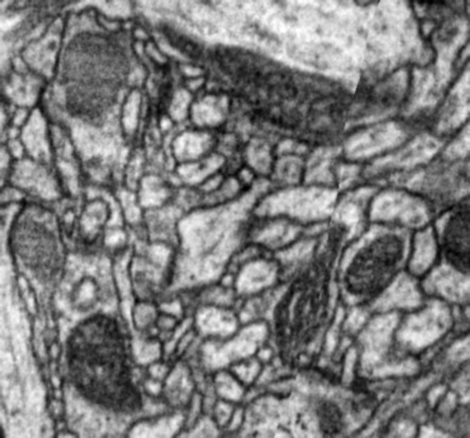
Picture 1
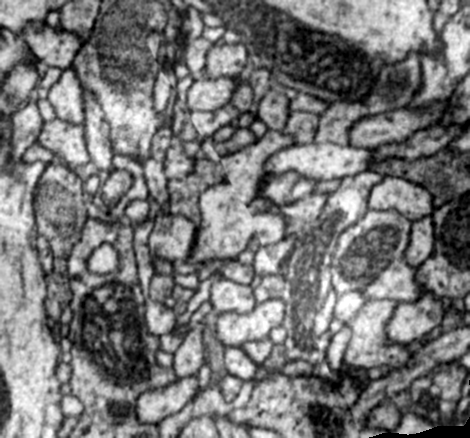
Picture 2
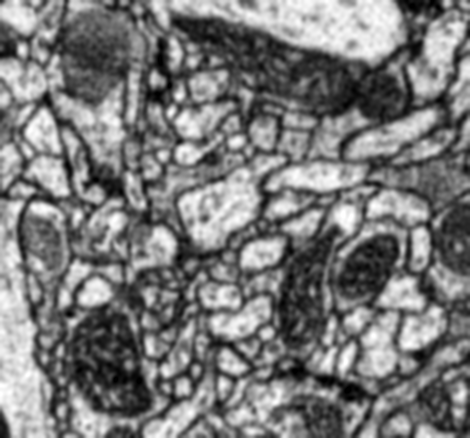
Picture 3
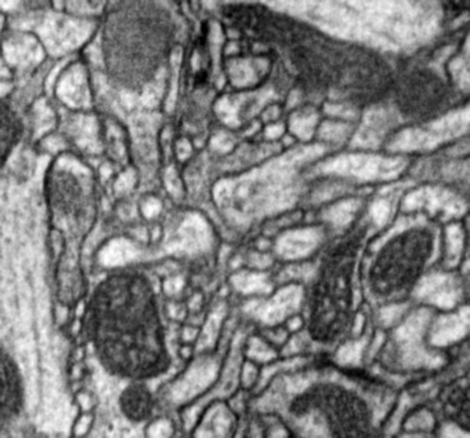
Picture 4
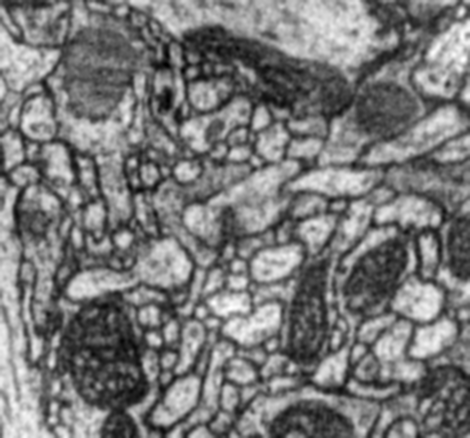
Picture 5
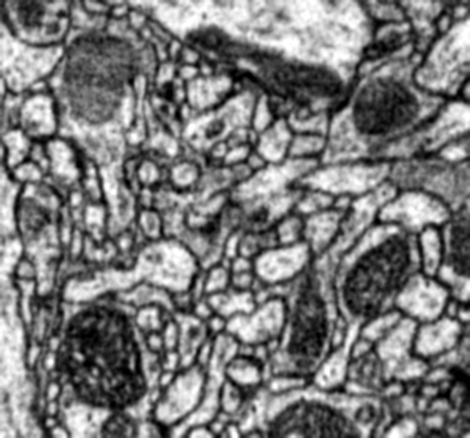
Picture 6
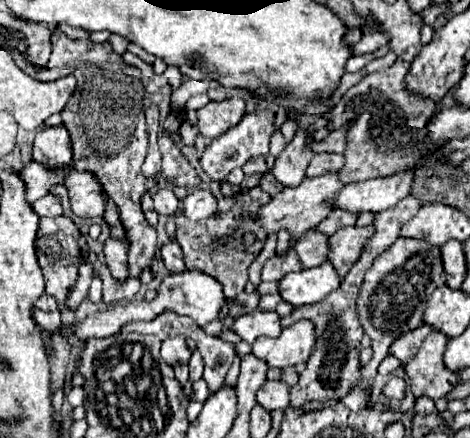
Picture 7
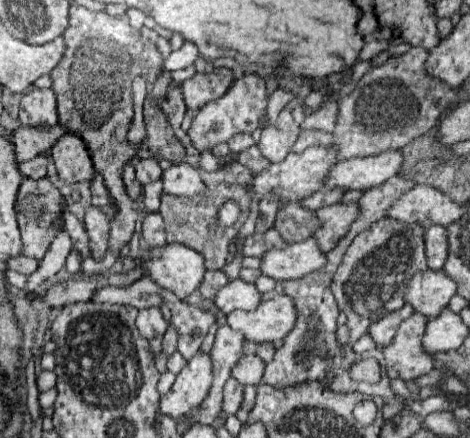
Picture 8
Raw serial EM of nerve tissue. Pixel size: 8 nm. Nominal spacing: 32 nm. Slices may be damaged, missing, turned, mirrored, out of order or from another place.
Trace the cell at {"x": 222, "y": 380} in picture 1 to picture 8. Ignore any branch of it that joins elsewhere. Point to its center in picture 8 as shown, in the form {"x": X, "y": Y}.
{"x": 250, "y": 370}

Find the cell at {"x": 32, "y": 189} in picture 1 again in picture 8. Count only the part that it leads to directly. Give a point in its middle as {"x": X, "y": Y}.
{"x": 74, "y": 164}

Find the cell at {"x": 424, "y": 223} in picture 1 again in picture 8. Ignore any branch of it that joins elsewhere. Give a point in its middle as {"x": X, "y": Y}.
{"x": 421, "y": 205}

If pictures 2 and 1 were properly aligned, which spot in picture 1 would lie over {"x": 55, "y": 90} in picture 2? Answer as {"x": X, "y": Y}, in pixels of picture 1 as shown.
{"x": 24, "y": 128}

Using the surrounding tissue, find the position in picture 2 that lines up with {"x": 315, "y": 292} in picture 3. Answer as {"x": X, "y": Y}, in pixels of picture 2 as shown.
{"x": 315, "y": 274}

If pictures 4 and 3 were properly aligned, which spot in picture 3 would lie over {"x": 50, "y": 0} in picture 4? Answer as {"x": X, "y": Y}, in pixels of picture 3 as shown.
{"x": 14, "y": 43}

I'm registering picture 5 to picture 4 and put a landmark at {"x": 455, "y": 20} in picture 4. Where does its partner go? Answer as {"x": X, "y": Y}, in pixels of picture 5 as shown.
{"x": 415, "y": 33}

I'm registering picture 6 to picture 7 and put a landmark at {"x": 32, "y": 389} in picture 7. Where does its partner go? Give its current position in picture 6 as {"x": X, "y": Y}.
{"x": 5, "y": 352}

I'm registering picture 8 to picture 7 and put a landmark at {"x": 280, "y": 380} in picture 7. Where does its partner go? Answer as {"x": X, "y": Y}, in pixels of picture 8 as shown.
{"x": 253, "y": 356}

